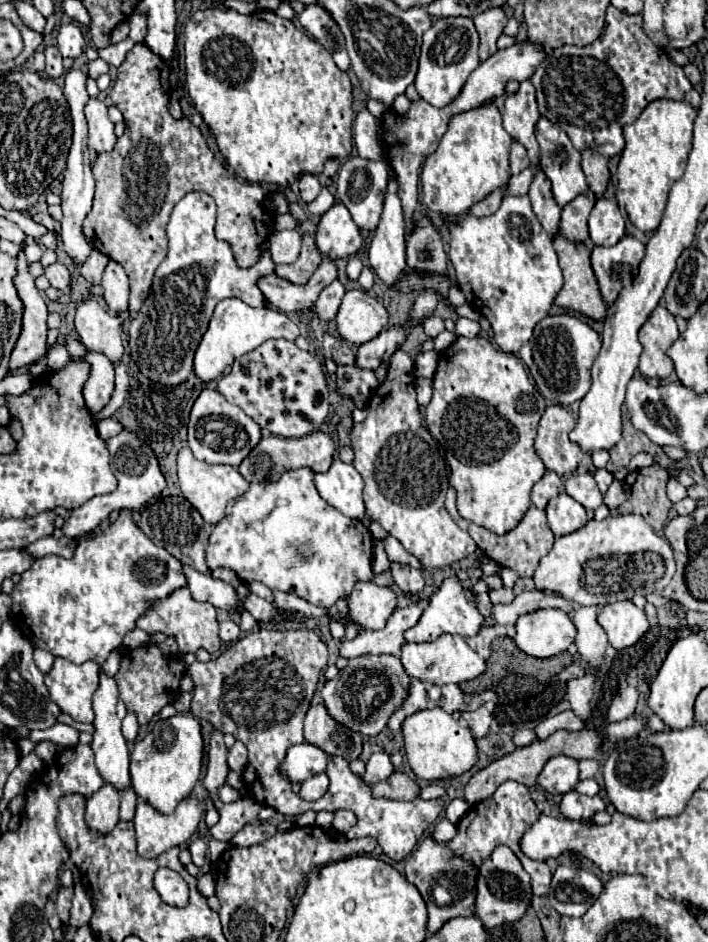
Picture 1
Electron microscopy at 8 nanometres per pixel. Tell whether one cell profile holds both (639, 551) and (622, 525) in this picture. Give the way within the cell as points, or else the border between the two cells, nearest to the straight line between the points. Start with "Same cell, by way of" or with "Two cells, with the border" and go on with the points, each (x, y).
Same cell, by way of (637, 535)

